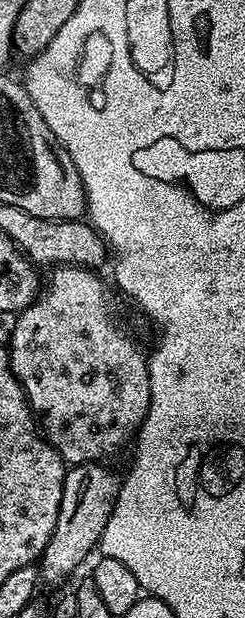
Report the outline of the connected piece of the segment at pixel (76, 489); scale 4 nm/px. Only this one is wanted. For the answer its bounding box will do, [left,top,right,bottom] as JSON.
[37,462,120,583]

